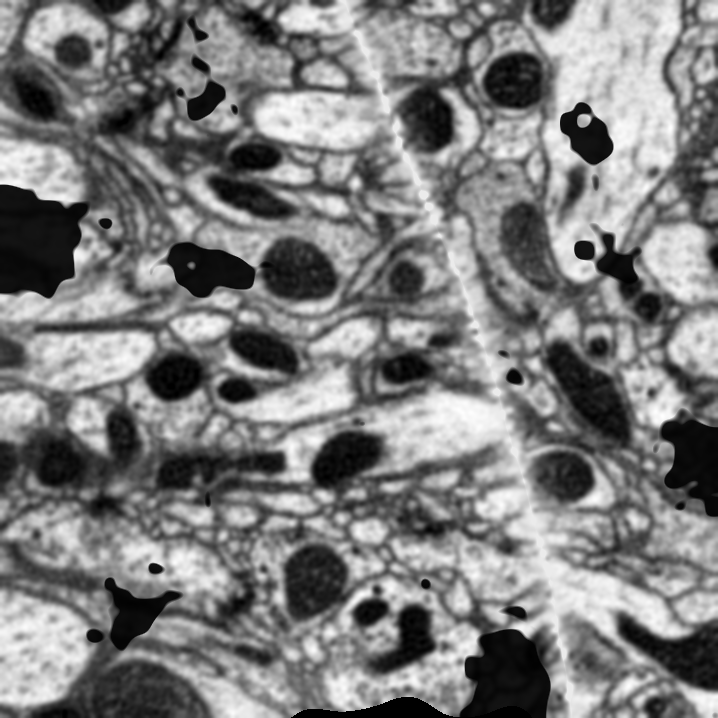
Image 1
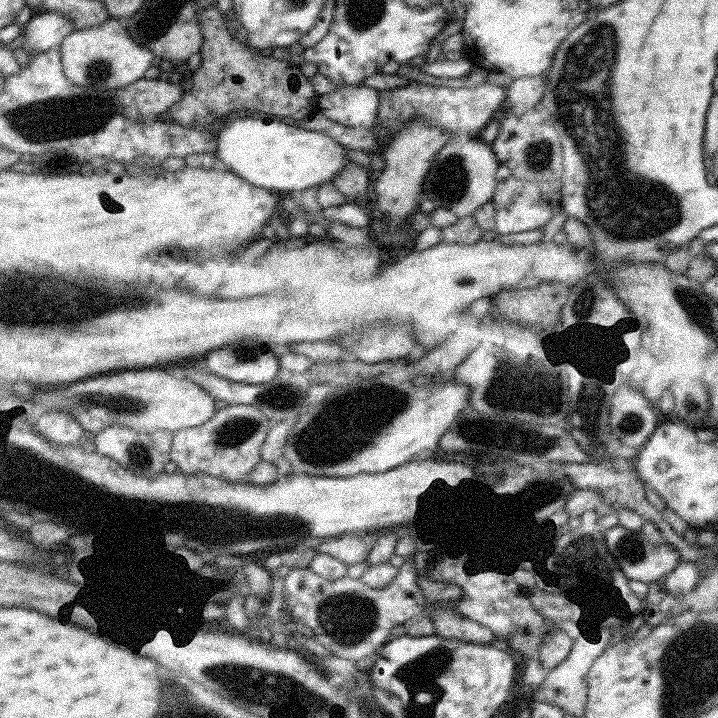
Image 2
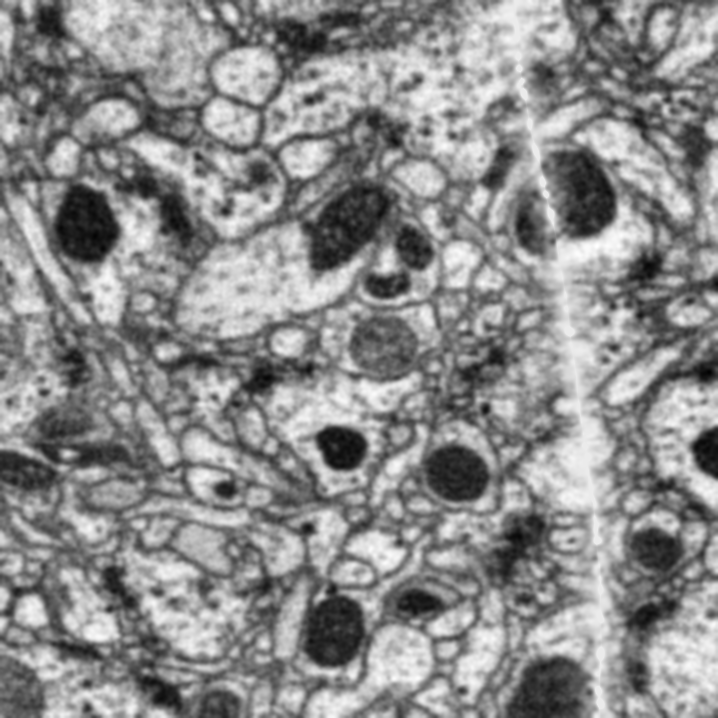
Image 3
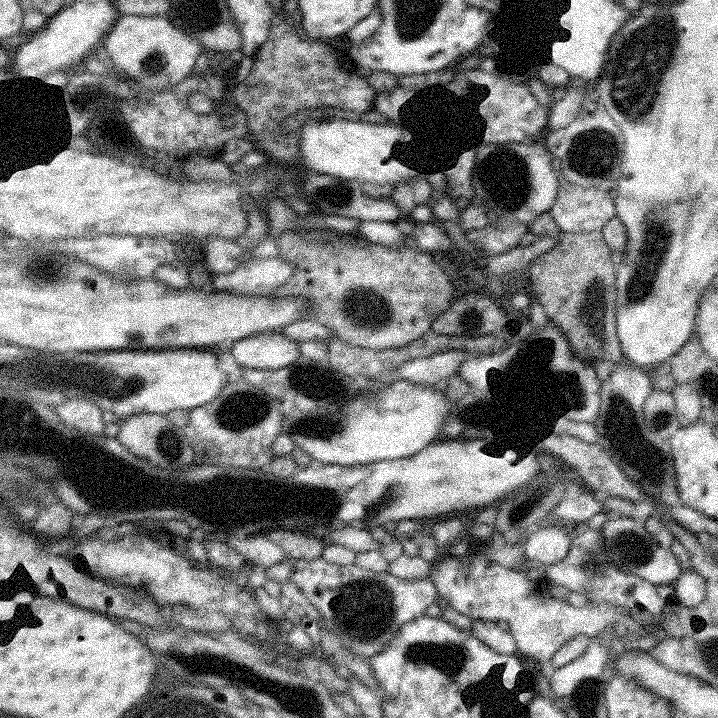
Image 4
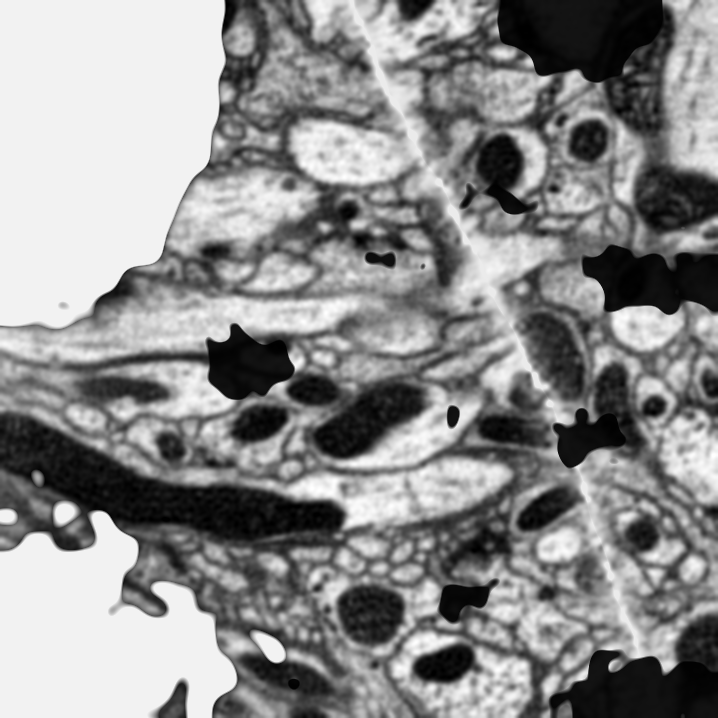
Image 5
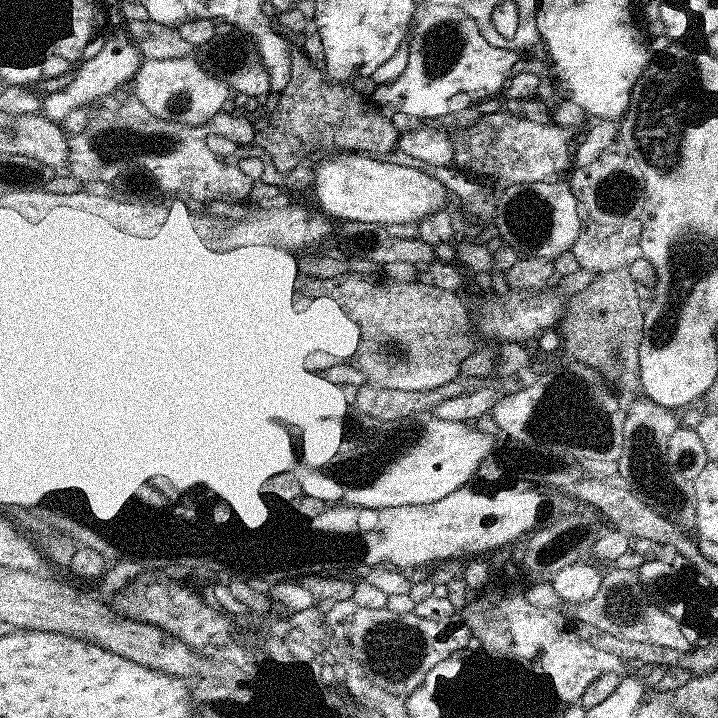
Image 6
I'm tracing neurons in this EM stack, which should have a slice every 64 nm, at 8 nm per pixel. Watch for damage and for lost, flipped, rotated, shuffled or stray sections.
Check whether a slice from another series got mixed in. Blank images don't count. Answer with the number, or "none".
3

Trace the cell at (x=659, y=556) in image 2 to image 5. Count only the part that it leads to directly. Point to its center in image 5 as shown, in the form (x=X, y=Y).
(x=644, y=538)

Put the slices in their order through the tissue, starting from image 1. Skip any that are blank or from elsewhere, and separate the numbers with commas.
1, 4, 6, 5, 2

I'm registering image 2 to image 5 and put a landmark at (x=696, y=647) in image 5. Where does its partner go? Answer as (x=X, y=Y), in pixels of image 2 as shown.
(x=684, y=664)

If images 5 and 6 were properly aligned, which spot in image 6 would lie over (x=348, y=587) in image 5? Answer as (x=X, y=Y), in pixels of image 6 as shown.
(x=371, y=620)

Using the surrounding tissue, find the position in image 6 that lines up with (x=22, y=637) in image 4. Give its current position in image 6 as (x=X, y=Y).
(x=51, y=684)

